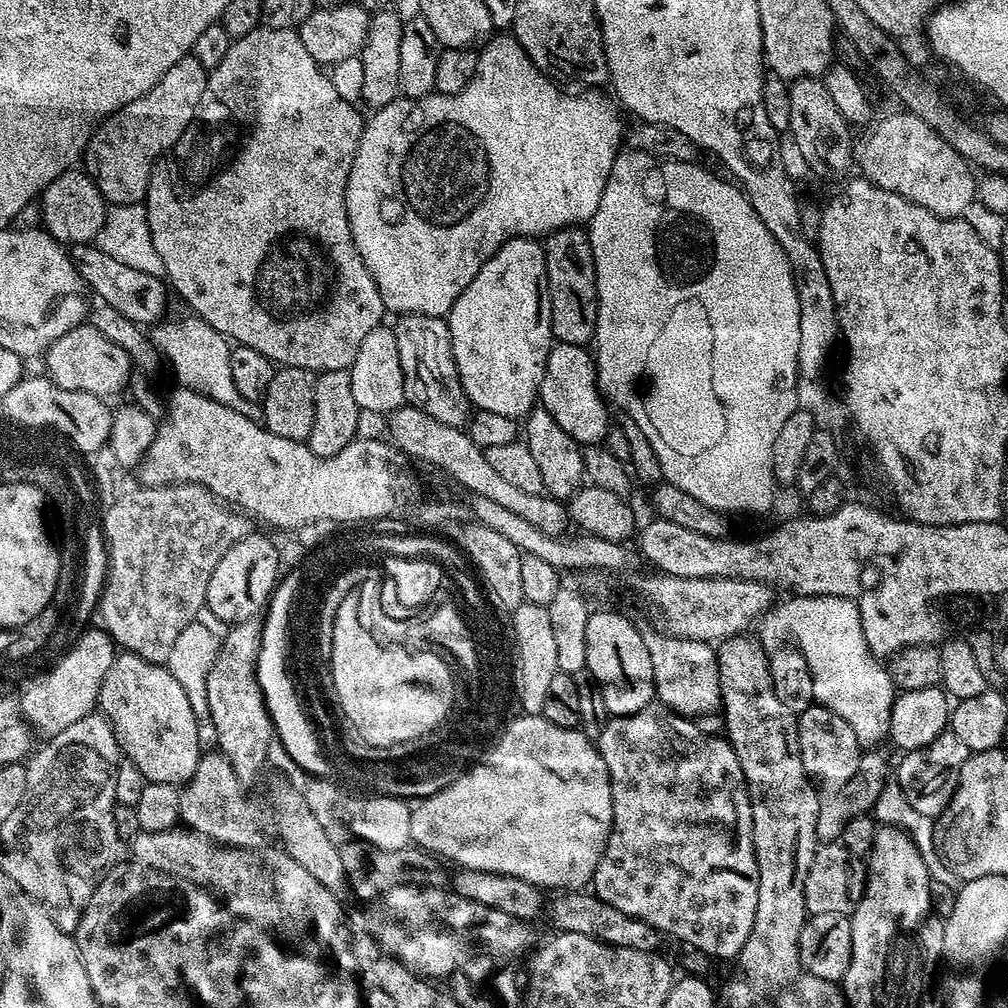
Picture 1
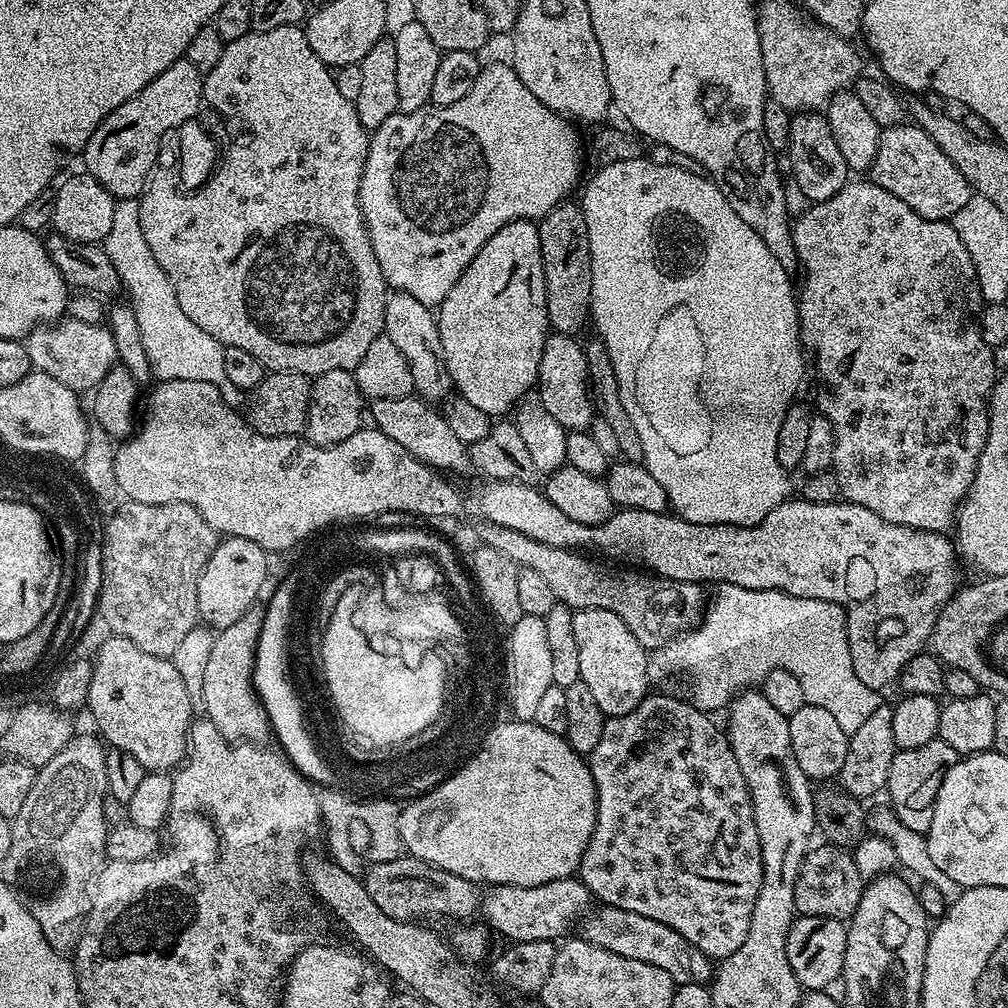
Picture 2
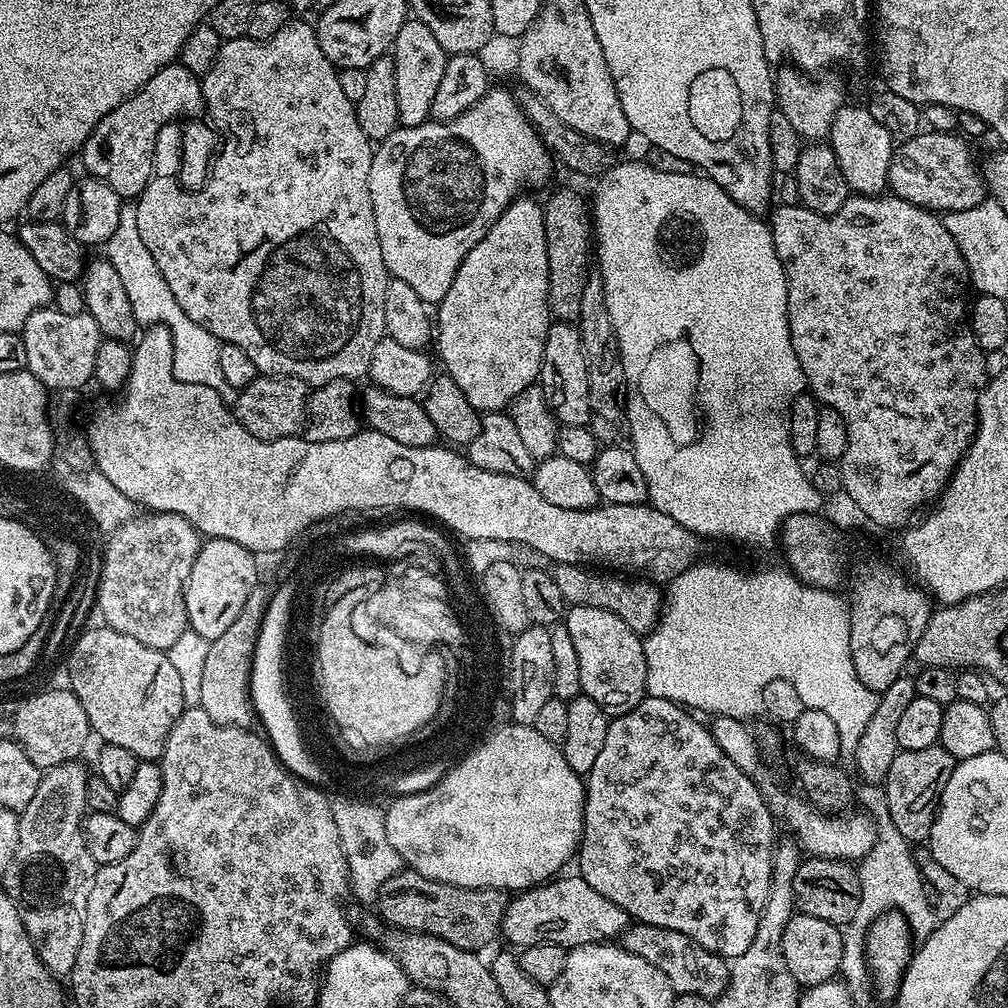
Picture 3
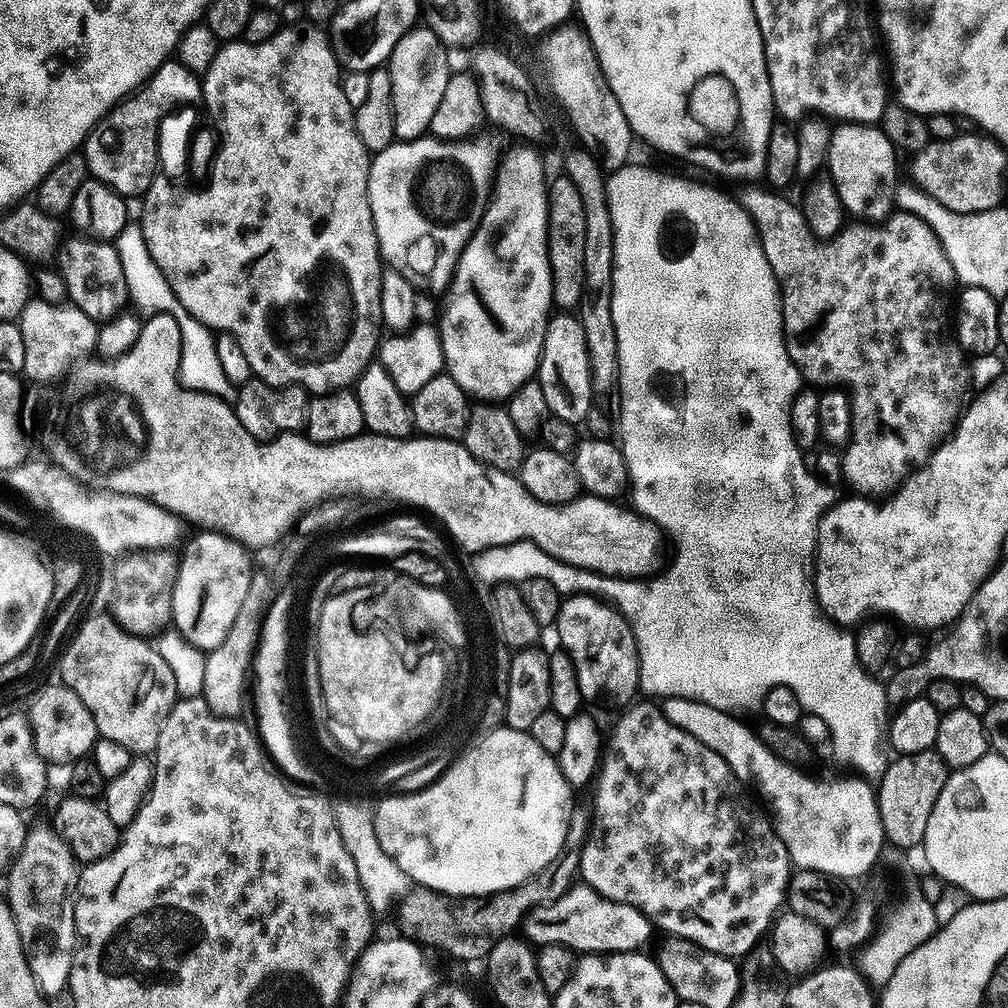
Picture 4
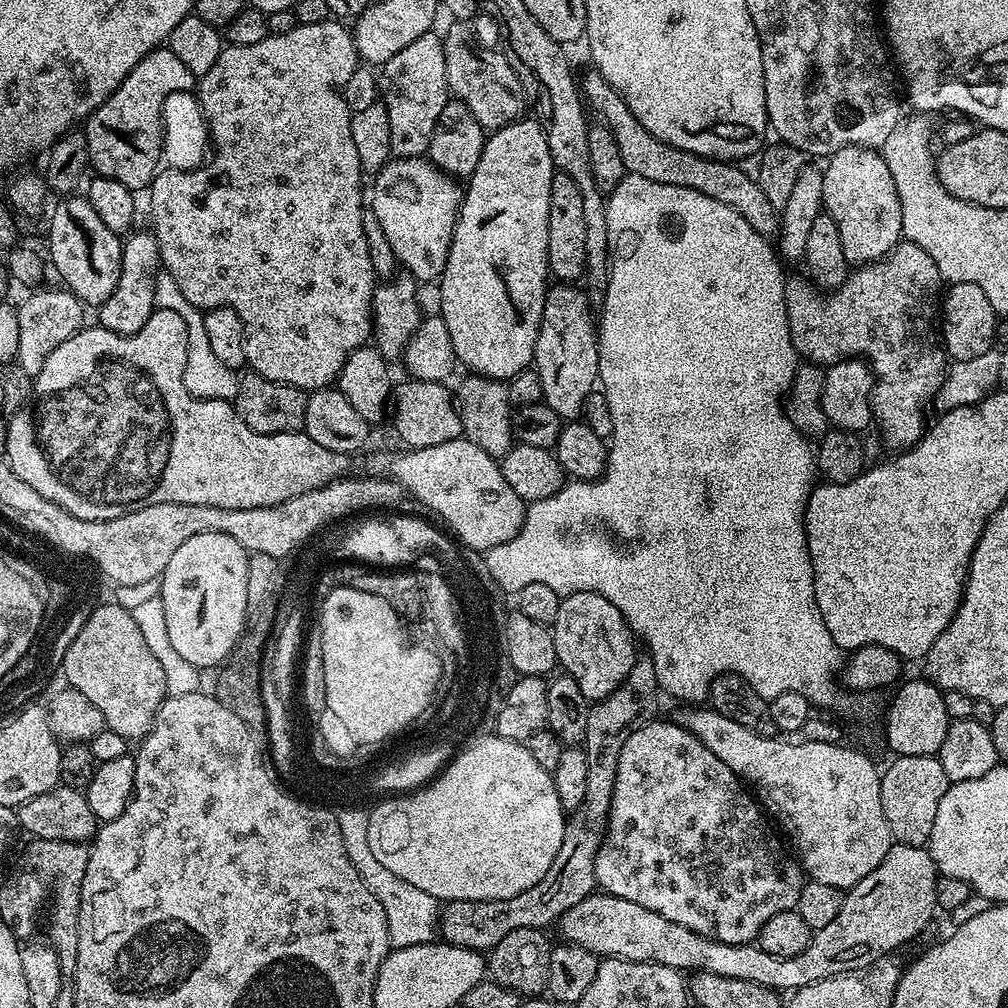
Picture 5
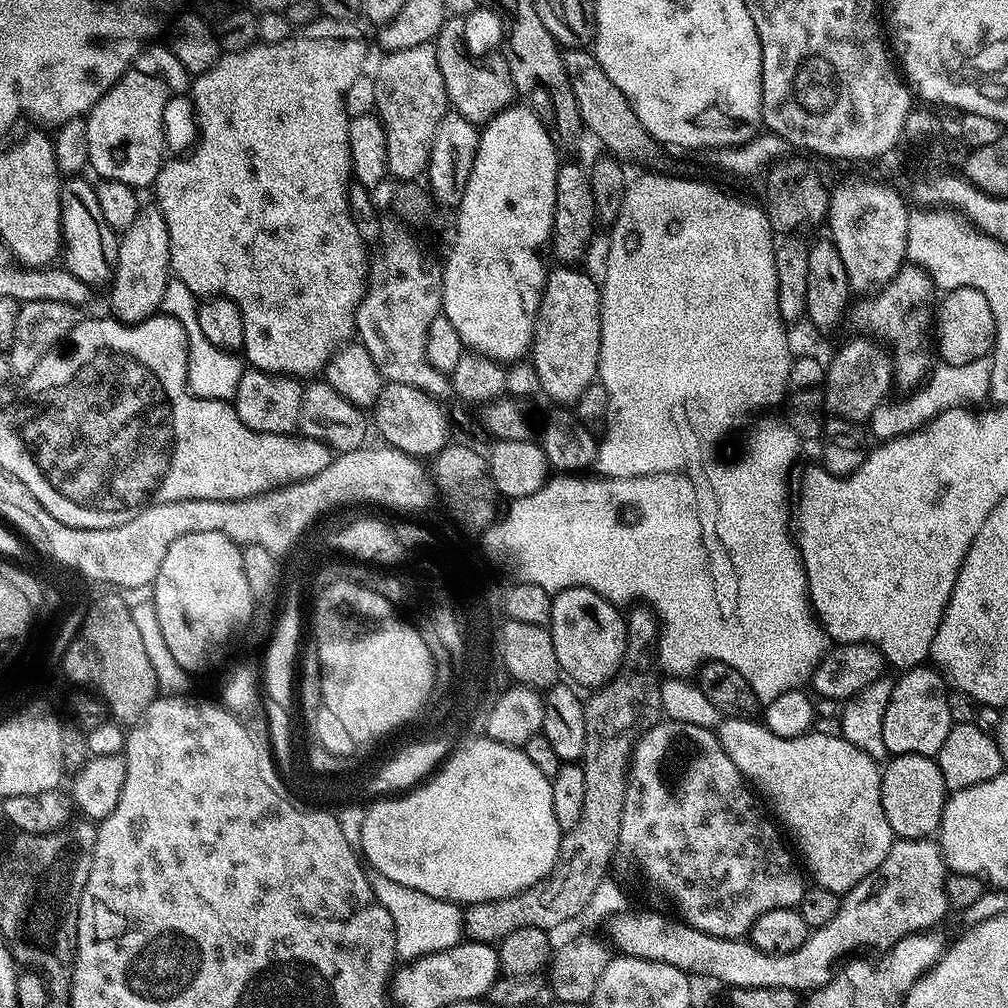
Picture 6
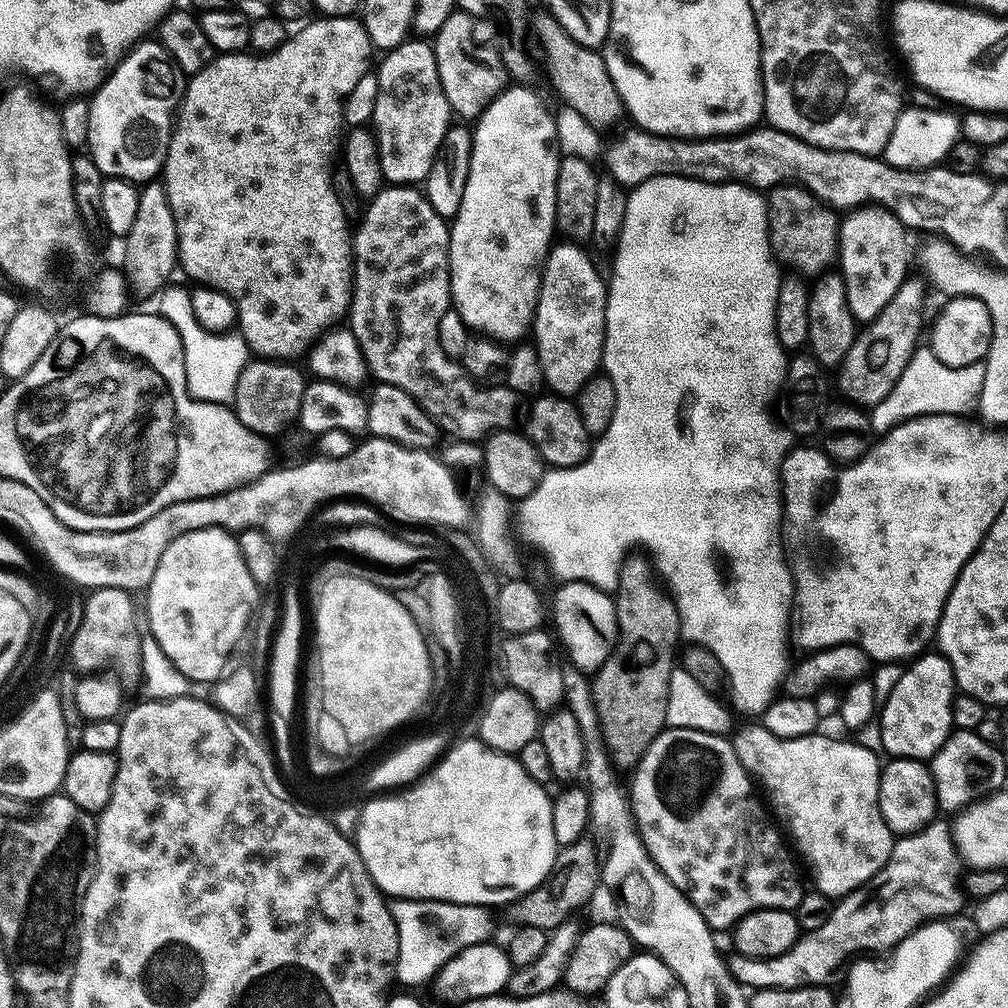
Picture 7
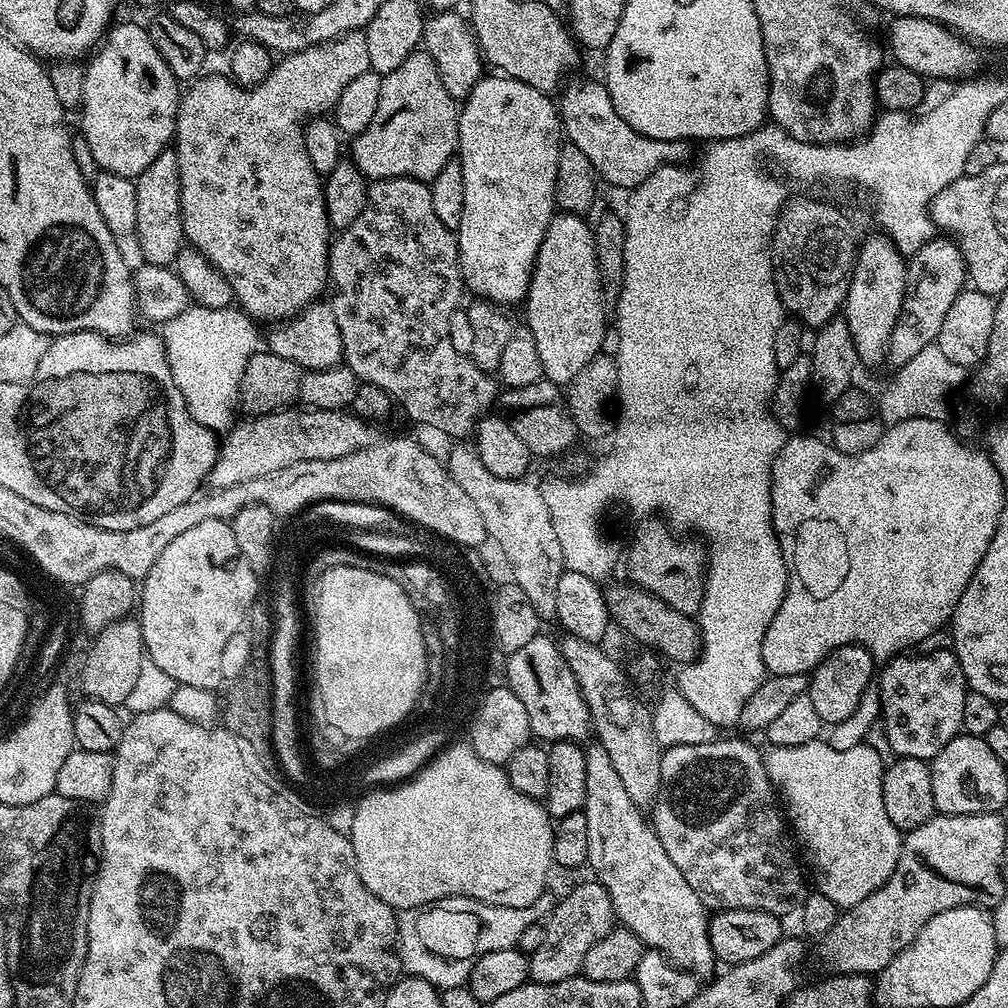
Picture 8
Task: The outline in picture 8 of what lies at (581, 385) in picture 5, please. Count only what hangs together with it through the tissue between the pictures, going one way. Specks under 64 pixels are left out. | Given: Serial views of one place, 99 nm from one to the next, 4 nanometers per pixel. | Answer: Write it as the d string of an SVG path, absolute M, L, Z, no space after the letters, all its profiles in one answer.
M565 212L553 215L548 223L542 246L536 255L536 265L532 267L532 280L528 283L528 320L526 326L538 342L538 358L542 358L542 370L545 377L553 380L557 386L571 384L573 378L590 362L590 358L601 355L604 344L604 307L600 290L600 271L594 254L593 229L583 215Z

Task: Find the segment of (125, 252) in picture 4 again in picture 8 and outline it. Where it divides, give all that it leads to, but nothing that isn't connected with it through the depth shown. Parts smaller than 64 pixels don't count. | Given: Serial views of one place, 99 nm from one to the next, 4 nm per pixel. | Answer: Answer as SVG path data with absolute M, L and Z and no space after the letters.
M189 306L167 321L168 336L163 341L168 349L168 369L174 374L189 409L228 408L237 403L246 362L258 350L255 327L252 317L236 306Z

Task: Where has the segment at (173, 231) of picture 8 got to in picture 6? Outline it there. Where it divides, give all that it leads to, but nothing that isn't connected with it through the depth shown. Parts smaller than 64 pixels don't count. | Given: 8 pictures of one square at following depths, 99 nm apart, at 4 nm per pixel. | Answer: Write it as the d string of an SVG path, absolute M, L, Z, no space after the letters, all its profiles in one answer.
M141 207L138 218L119 237L119 248L114 261L111 315L121 324L141 324L160 312L160 303L166 294L170 279L170 234L166 230L166 218L159 207Z

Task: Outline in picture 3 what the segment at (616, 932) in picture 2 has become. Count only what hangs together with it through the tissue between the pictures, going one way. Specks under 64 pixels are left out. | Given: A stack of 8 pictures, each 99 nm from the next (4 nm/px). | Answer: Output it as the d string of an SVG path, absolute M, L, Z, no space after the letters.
M632 922L622 933L622 947L630 954L638 954L638 958L646 958L650 966L658 966L658 970L666 974L673 993L681 996L701 996L715 1001L728 986L729 961L717 952L706 950L706 946L694 942L694 938L678 934L678 930Z

